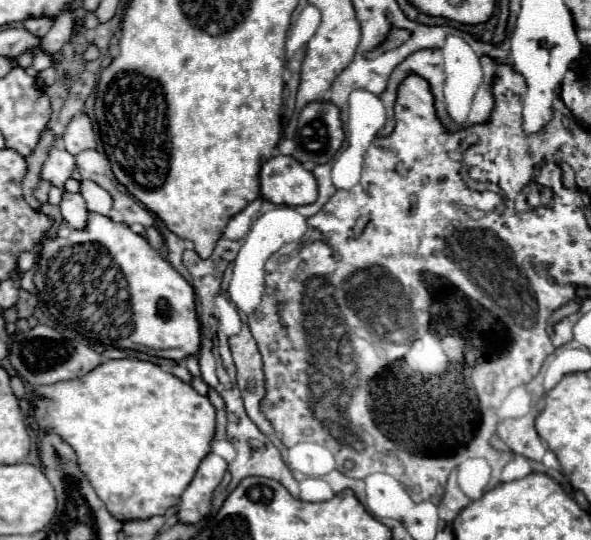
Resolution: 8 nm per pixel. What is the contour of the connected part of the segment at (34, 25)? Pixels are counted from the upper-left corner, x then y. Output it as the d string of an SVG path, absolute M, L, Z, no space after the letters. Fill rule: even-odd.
M31 17L31 19L23 21L23 27L37 37L43 37L51 29L51 25L53 25L53 19L49 19L49 17L39 17L39 19Z

